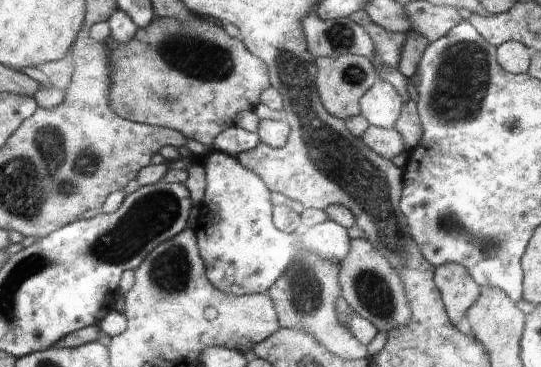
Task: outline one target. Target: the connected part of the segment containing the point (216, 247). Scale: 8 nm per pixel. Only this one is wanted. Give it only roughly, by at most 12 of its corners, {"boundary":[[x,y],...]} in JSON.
{"boundary":[[204,156],[193,229],[209,281],[265,294],[301,248],[337,263],[352,239],[271,219],[271,190],[236,157]]}

